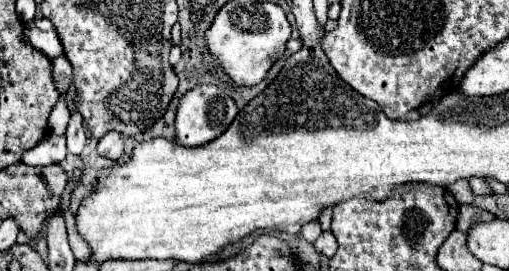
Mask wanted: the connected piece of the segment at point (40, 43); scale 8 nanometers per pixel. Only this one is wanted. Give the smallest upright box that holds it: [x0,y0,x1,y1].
[25,20,63,58]

